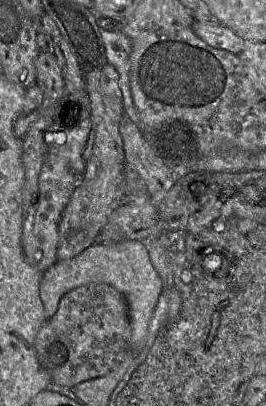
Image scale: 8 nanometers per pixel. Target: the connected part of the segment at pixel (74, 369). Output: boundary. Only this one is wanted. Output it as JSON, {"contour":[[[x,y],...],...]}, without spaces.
{"contour":[[[90,283],[67,292],[54,316],[39,330],[34,347],[37,359],[51,378],[53,387],[74,388],[87,380],[110,374],[130,353],[131,324],[124,296],[104,283]]]}

